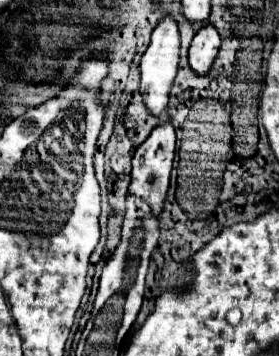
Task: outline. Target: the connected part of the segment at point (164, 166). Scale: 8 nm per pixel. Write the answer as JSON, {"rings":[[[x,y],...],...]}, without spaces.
{"rings":[[[169,122],[163,126],[157,126],[151,136],[135,150],[133,156],[133,172],[131,172],[131,184],[129,184],[129,194],[137,194],[139,200],[147,202],[151,206],[151,212],[159,216],[163,212],[165,196],[169,190],[169,176],[173,168],[173,156],[175,156],[175,130]]]}

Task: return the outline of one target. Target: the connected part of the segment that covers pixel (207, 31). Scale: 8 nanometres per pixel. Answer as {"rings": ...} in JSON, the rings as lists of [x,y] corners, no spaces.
{"rings":[[[207,24],[195,34],[193,44],[189,48],[189,66],[197,76],[205,76],[211,70],[215,56],[219,52],[219,44],[221,38],[211,24]]]}

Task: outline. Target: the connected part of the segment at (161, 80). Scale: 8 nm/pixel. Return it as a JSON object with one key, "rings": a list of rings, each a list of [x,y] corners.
{"rings":[[[163,16],[163,20],[157,24],[157,28],[151,34],[151,44],[145,50],[141,58],[141,96],[145,102],[145,108],[149,110],[151,116],[161,116],[167,110],[169,102],[169,90],[173,86],[173,78],[177,74],[177,64],[179,64],[179,30],[177,22],[171,16]]]}

